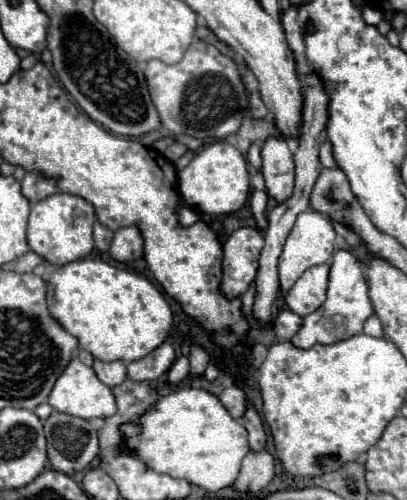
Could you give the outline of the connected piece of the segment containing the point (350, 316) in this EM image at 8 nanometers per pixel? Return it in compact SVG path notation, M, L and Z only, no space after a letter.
M338 249L334 251L334 261L330 265L328 277L328 297L320 309L304 317L302 329L292 337L292 345L298 349L310 349L312 345L330 345L344 341L346 337L354 337L362 333L364 321L374 313L372 301L368 297L368 281L364 277L362 263L352 251Z

